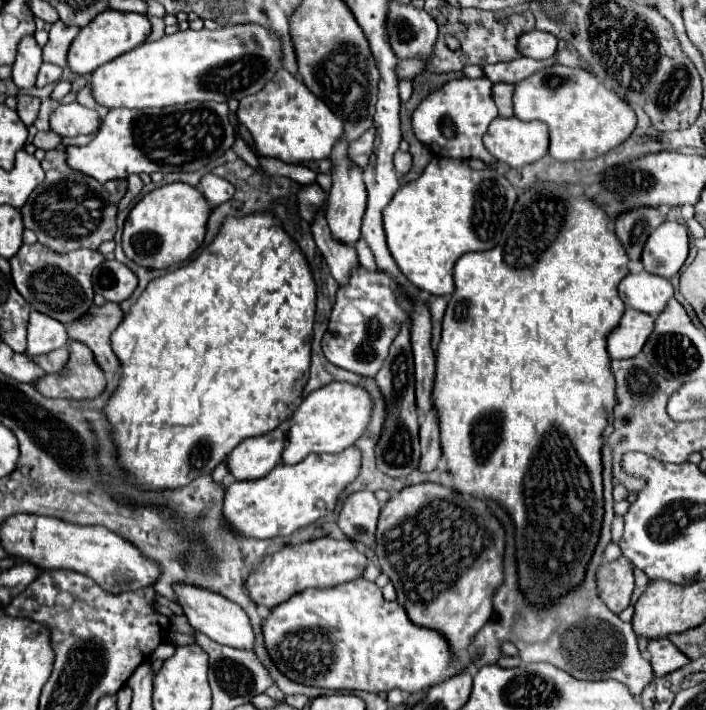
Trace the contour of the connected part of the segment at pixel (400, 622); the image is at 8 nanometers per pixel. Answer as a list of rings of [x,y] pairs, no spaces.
[[[364,578],[324,590],[308,588],[292,596],[272,610],[270,618],[262,622],[262,630],[272,660],[290,680],[328,690],[344,688],[378,694],[398,688],[406,694],[416,694],[460,674],[468,666],[452,652],[450,642],[440,632],[414,624],[398,600],[384,600],[382,588]]]

